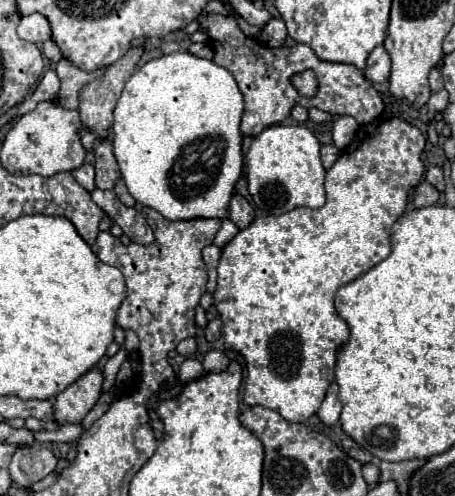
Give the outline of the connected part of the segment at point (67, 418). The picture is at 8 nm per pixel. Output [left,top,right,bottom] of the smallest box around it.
[54,368,102,424]

